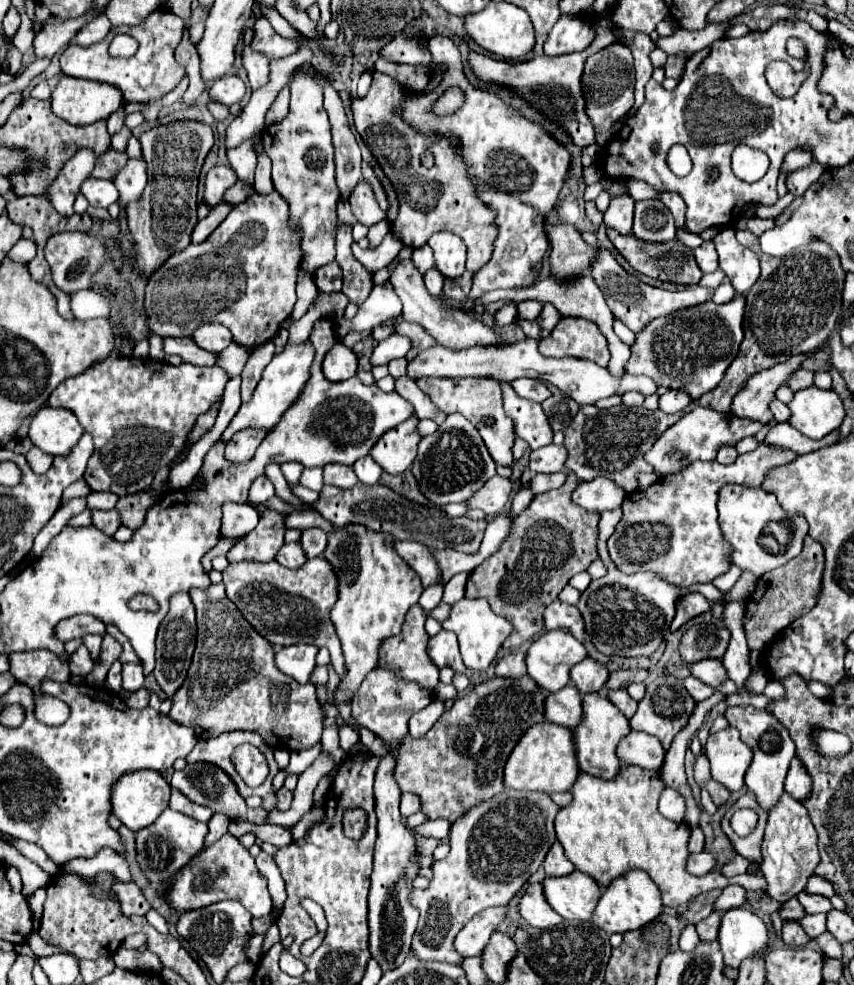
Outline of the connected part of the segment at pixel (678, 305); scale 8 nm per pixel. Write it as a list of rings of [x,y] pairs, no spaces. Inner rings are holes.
[[[598,247],[596,251],[596,257],[590,265],[590,273],[596,281],[596,285],[602,289],[604,297],[606,297],[606,303],[610,307],[610,311],[614,313],[614,317],[618,317],[630,331],[638,333],[642,331],[642,327],[646,323],[650,323],[652,319],[660,317],[660,315],[666,315],[666,313],[672,313],[676,309],[684,309],[684,307],[694,307],[694,305],[700,305],[704,303],[706,299],[712,297],[712,289],[704,289],[700,285],[692,285],[692,287],[686,287],[686,289],[680,289],[684,293],[678,293],[678,291],[666,291],[666,289],[658,289],[658,287],[652,287],[652,285],[646,285],[642,283],[640,279],[636,279],[634,275],[626,273],[626,269],[610,255],[610,251],[606,247]]]

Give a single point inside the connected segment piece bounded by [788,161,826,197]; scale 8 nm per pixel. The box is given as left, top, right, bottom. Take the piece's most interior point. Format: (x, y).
(799, 181)

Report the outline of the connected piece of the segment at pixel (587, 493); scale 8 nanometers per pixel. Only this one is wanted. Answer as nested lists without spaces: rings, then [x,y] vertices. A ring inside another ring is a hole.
[[[596,477],[590,483],[580,483],[578,489],[572,493],[572,501],[578,503],[580,507],[588,511],[606,511],[606,509],[616,509],[622,505],[626,493],[606,477]]]

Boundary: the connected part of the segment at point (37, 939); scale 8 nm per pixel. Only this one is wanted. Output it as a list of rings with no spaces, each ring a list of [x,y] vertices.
[[[30,933],[28,945],[30,945],[30,949],[32,949],[38,957],[40,957],[40,955],[54,955],[54,953],[68,953],[68,951],[62,951],[62,949],[54,947],[54,945],[48,945],[38,933]]]

